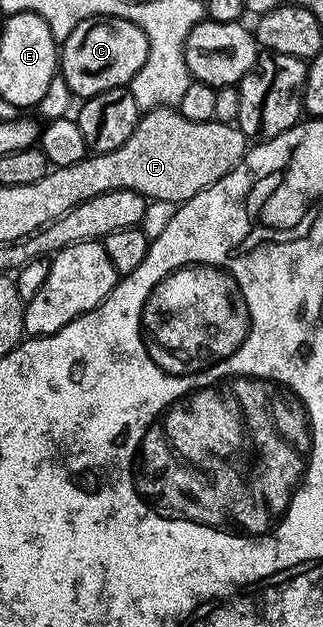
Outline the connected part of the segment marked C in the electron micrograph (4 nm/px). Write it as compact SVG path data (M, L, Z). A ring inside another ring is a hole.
M114 17L95 18L78 24L61 43L58 68L71 93L85 100L104 91L129 85L132 77L147 61L147 54L148 40L135 23Z

